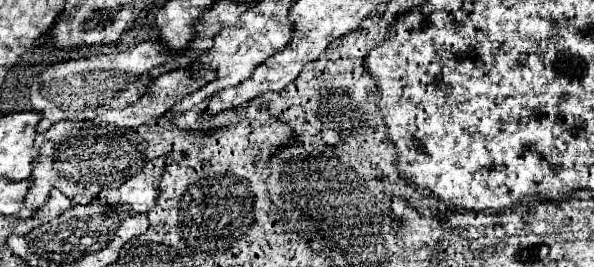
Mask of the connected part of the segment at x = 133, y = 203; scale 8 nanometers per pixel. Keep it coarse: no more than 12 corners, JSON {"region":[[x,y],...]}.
{"region":[[165,158],[151,160],[119,188],[103,188],[99,198],[149,212],[159,198]]}

